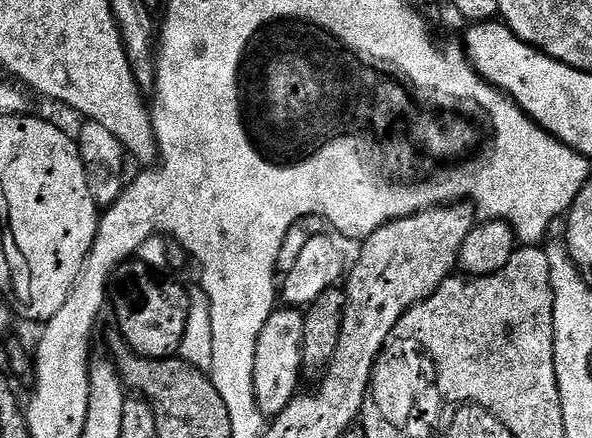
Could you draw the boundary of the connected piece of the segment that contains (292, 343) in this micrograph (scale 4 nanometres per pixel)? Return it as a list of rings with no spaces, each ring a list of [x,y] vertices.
[[[280,306],[273,312],[266,326],[262,326],[262,334],[258,334],[258,350],[254,350],[254,398],[258,400],[258,410],[265,418],[275,418],[298,395],[299,388],[296,387],[302,379],[303,366],[303,320],[304,312],[299,307]]]

